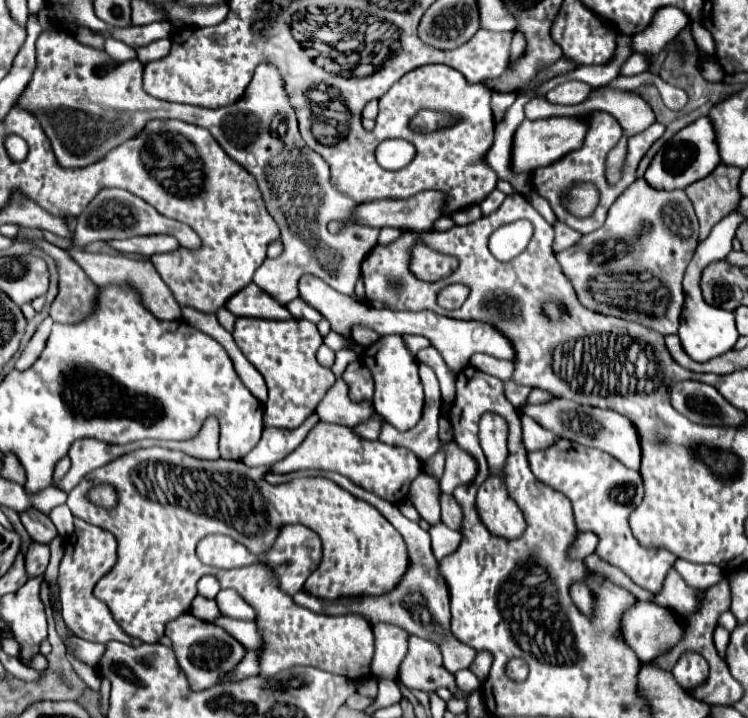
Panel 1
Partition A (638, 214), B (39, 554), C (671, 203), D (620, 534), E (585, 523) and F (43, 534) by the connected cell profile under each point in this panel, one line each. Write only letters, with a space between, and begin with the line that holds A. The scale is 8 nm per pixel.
A C
B
D E
F

